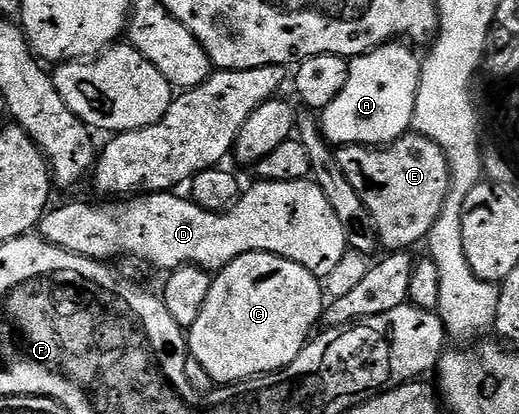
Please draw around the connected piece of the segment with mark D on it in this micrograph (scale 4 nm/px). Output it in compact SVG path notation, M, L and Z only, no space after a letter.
M312 179L290 183L257 180L255 184L253 189L245 188L236 198L235 204L223 212L204 210L187 196L175 197L177 194L172 191L136 195L127 203L104 203L108 205L72 201L57 209L49 208L40 221L38 233L45 241L62 247L67 253L100 262L107 262L110 259L108 257L132 256L156 269L164 269L163 271L171 271L183 265L197 265L200 269L219 271L247 253L273 253L306 267L306 271L316 277L328 278L334 267L342 262L349 248L346 231L342 231L342 222L338 215L334 215L334 207L330 207L320 186Z

